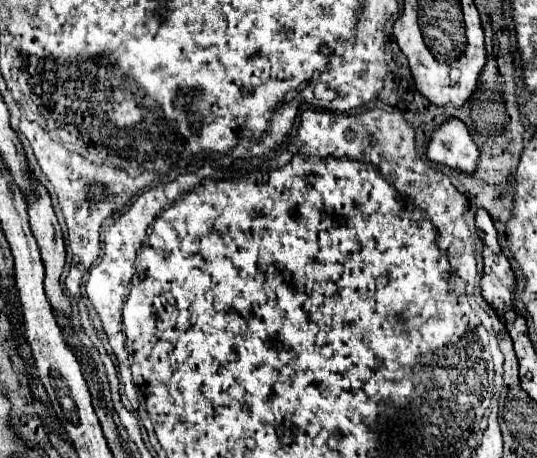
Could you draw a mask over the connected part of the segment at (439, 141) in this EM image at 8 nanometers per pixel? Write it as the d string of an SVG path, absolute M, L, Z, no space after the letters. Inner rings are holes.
M449 119L441 125L427 145L427 157L461 173L475 173L479 161L479 149L473 141L467 125L459 119Z

